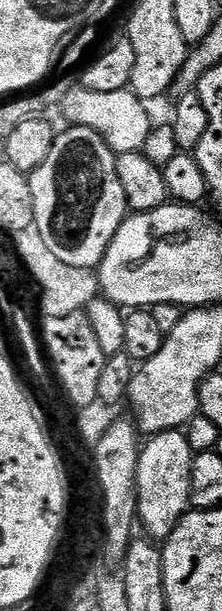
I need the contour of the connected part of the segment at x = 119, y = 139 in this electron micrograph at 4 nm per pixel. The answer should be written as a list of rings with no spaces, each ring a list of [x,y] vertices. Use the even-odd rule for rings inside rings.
[[[72,88],[61,103],[61,111],[72,126],[93,128],[109,144],[116,155],[140,153],[149,140],[149,132],[153,128],[151,114],[147,111],[148,103],[131,93],[130,89],[121,92],[89,92],[82,88]]]

